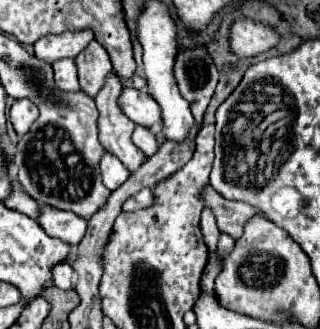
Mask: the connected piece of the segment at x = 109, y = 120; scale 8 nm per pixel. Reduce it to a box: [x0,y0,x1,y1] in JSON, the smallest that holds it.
[94,71,146,173]

